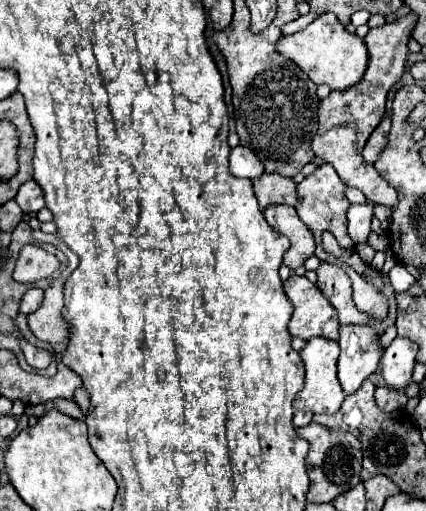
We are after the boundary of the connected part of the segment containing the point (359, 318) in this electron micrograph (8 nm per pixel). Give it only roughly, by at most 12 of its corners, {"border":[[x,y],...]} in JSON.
{"border":[[322,263],[316,285],[338,311],[340,325],[370,325],[384,335],[396,323],[396,301],[376,321],[354,307],[342,269]]}

